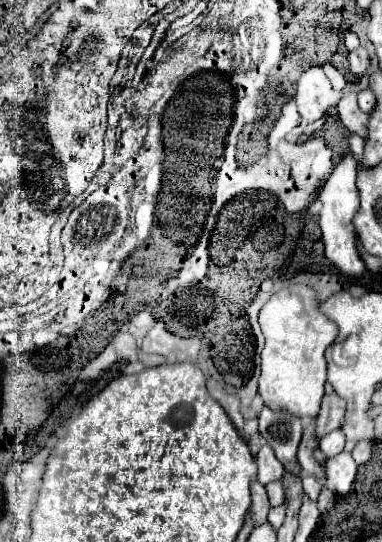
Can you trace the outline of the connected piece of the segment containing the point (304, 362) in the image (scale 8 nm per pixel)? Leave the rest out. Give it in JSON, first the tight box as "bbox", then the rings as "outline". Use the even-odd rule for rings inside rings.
{"bbox":[258,286,338,418],"outline":[[[292,286],[276,292],[260,310],[260,328],[266,336],[262,350],[262,376],[258,392],[274,412],[288,412],[298,418],[316,418],[326,384],[324,350],[334,342],[338,328],[318,310],[314,292],[308,286]]]}

